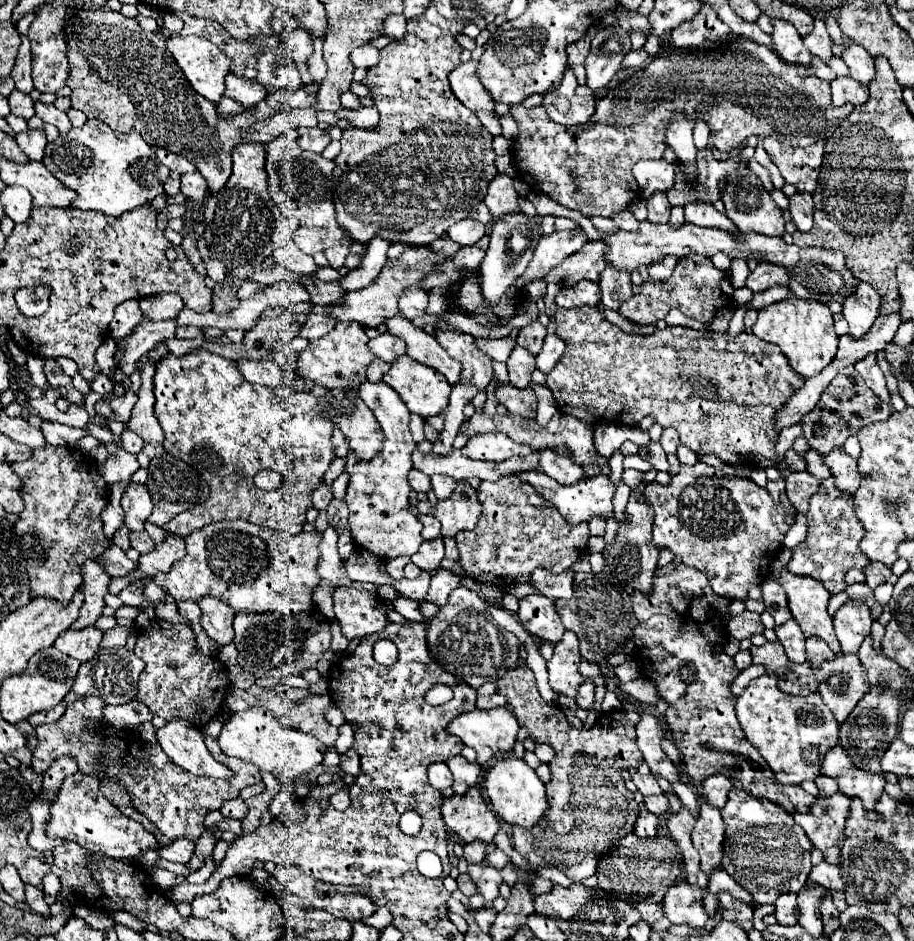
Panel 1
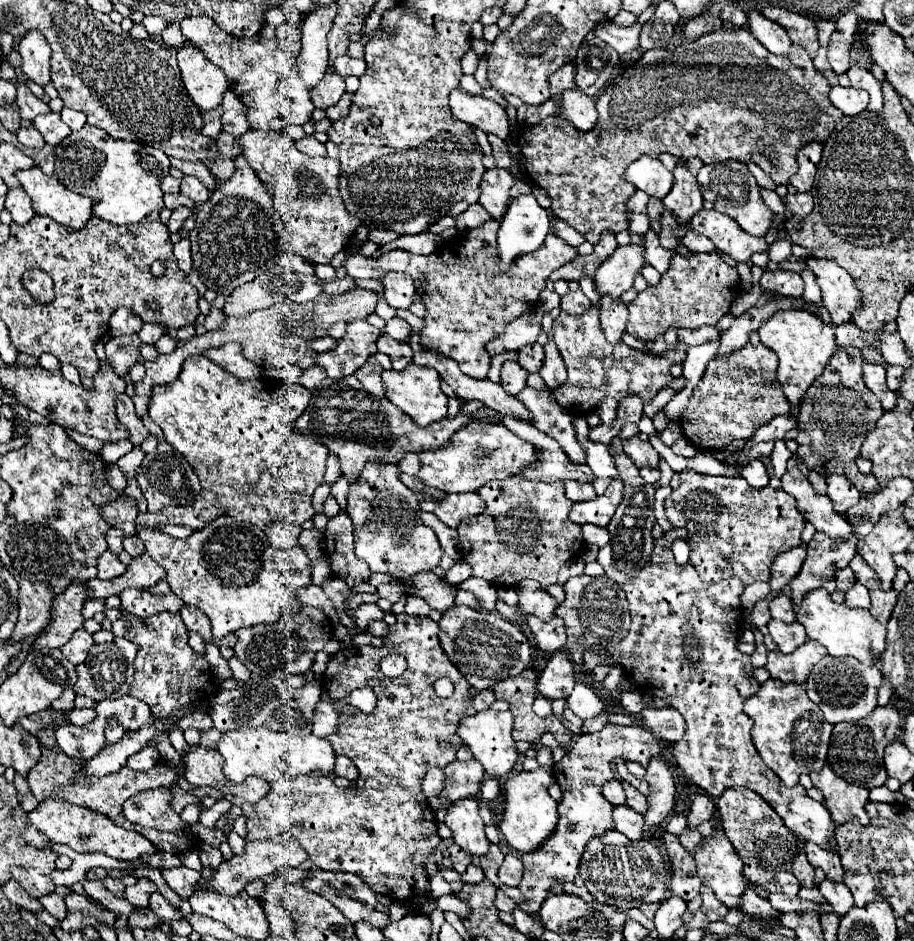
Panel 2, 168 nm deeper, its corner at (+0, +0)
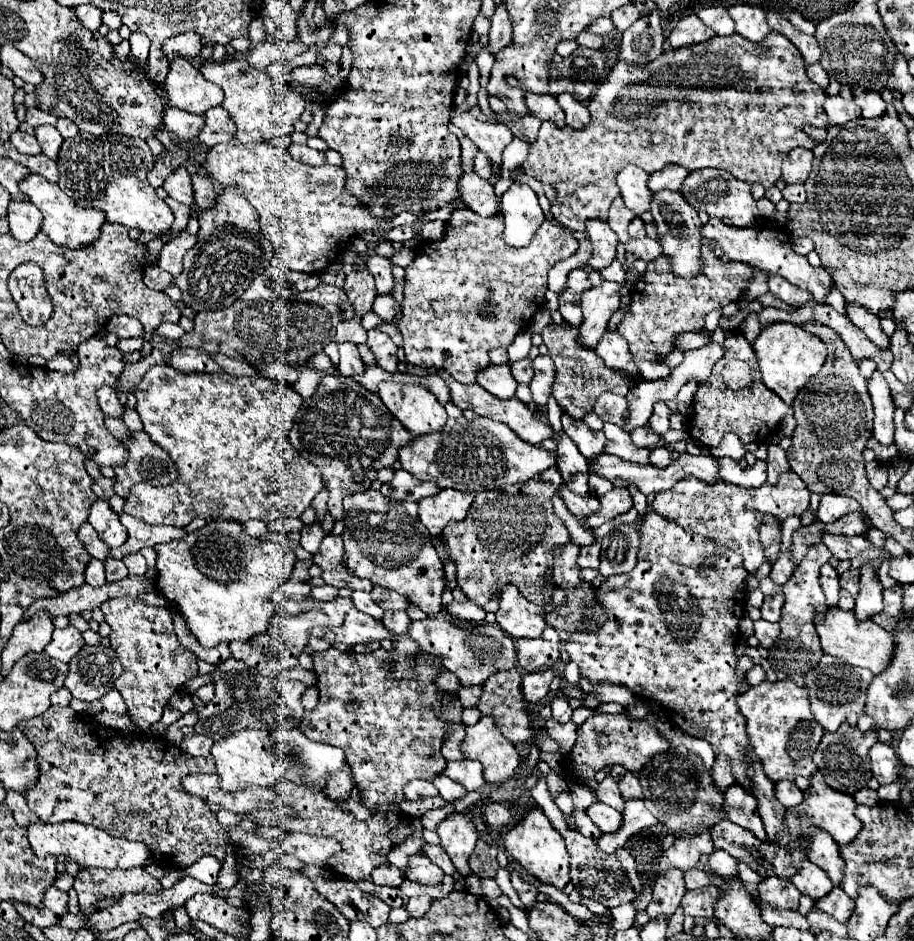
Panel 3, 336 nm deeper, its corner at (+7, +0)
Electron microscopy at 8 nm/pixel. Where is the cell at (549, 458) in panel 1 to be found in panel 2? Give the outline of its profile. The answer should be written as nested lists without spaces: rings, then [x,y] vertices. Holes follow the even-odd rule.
[[[568,479],[568,481],[564,481],[564,487],[566,487],[566,497],[570,501],[574,501],[574,503],[576,501],[588,501],[588,499],[596,497],[594,487],[590,483],[582,483],[582,481]]]

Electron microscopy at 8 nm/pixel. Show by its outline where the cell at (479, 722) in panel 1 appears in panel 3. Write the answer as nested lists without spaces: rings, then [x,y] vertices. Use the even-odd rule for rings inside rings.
[[[481,717],[477,725],[467,727],[467,735],[461,747],[467,759],[483,763],[487,783],[505,783],[519,771],[521,757],[517,747],[501,735],[493,717]]]

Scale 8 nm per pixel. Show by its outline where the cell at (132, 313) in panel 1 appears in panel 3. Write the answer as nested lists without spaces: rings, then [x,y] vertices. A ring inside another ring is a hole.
[[[113,315],[109,321],[107,321],[107,329],[115,331],[119,335],[119,339],[129,339],[129,337],[141,337],[145,331],[143,331],[143,325],[141,321],[129,317],[129,315]]]

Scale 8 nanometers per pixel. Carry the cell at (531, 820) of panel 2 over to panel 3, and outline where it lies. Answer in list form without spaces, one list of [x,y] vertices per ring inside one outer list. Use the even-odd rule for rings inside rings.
[[[533,809],[527,813],[525,819],[521,819],[515,827],[511,827],[503,835],[503,847],[511,853],[511,857],[535,879],[539,879],[545,885],[553,885],[557,889],[563,889],[569,883],[569,855],[565,849],[563,837],[551,827],[551,821],[545,817],[541,809]]]

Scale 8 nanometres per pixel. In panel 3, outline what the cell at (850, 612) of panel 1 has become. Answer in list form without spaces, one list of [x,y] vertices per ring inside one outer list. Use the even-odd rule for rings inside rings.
[[[849,569],[841,575],[841,587],[849,591],[853,597],[859,593],[859,569]]]

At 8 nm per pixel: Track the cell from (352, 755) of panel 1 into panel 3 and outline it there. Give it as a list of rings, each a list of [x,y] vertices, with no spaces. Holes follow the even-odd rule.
[[[343,769],[341,773],[335,773],[335,777],[328,780],[326,789],[326,796],[331,800],[336,802],[346,801],[353,789],[349,769]]]

